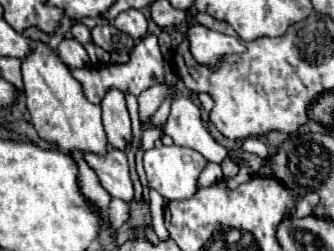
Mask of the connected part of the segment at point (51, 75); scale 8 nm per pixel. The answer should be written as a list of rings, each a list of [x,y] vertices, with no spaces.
[[[35,41],[31,53],[25,57],[23,61],[23,81],[25,81],[25,99],[27,99],[27,109],[31,113],[31,121],[39,133],[39,137],[55,143],[59,149],[69,151],[73,155],[73,159],[79,163],[79,185],[81,185],[81,193],[95,203],[95,207],[101,211],[101,215],[105,213],[105,207],[111,199],[111,195],[99,185],[97,175],[93,173],[93,169],[87,167],[87,163],[81,159],[83,151],[93,151],[93,153],[105,153],[107,147],[107,137],[103,133],[103,123],[101,123],[101,109],[93,103],[89,103],[83,95],[83,87],[79,81],[73,79],[73,75],[69,73],[69,67],[63,65],[55,53]]]

